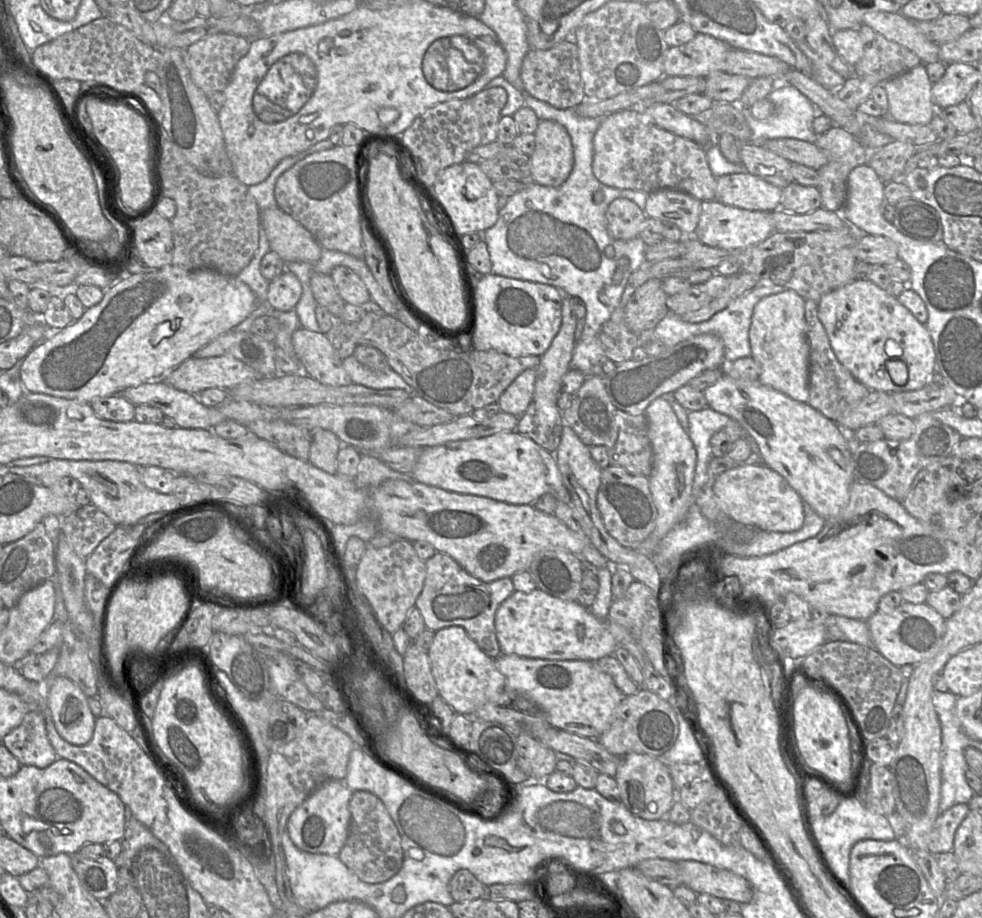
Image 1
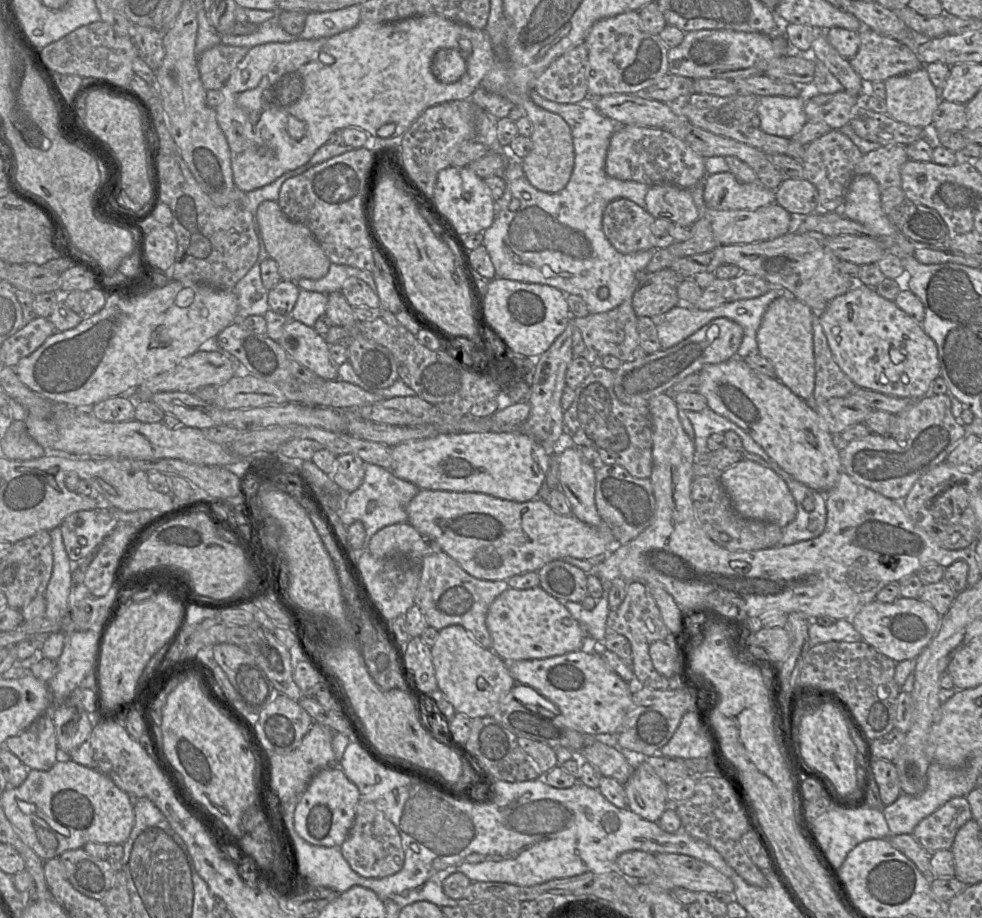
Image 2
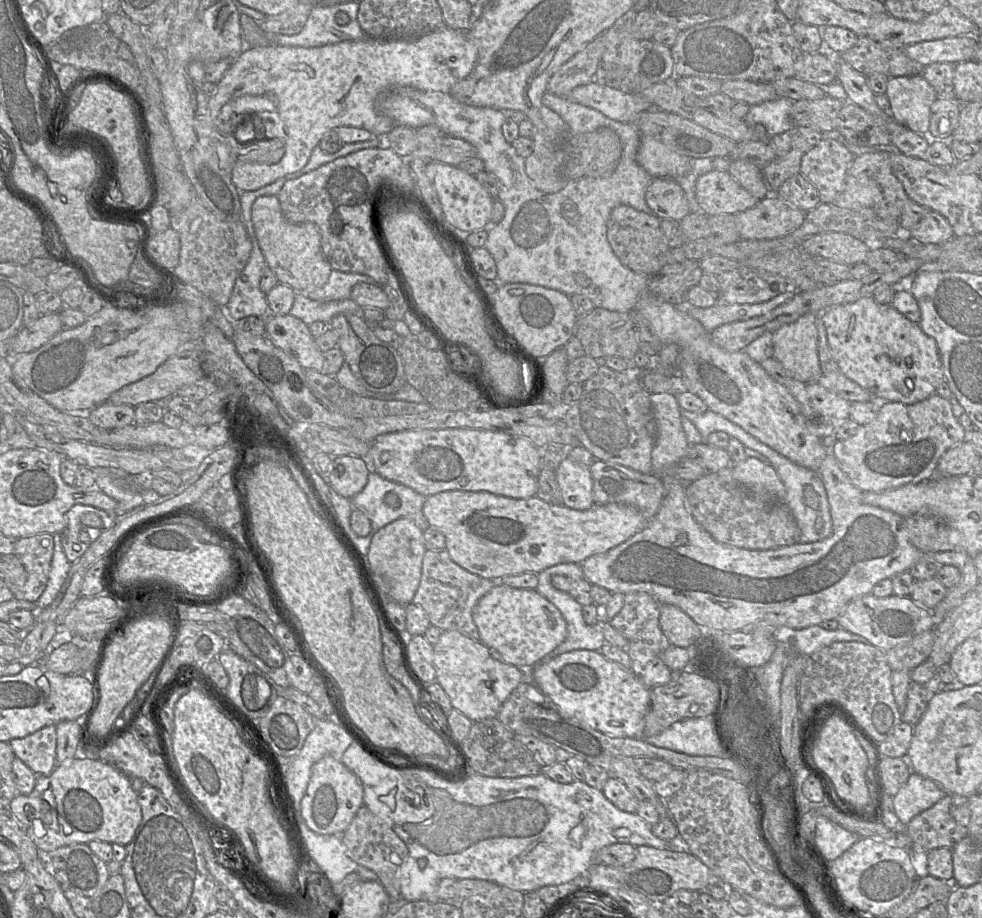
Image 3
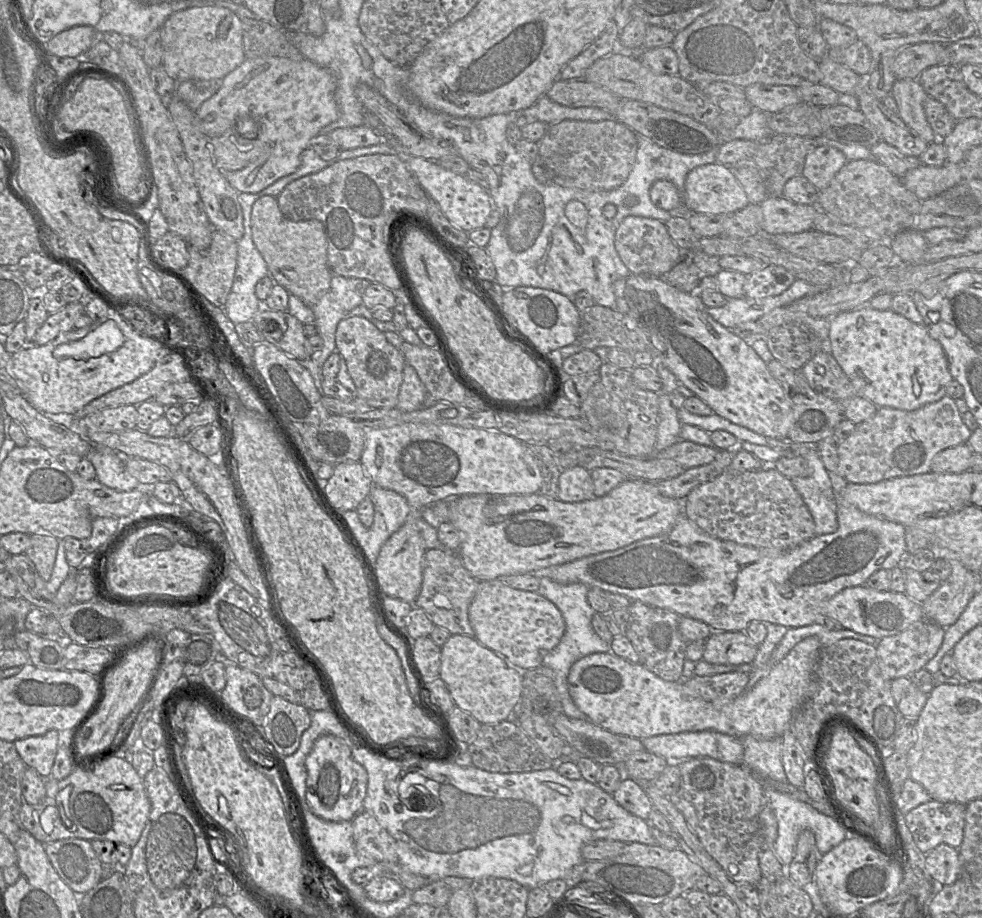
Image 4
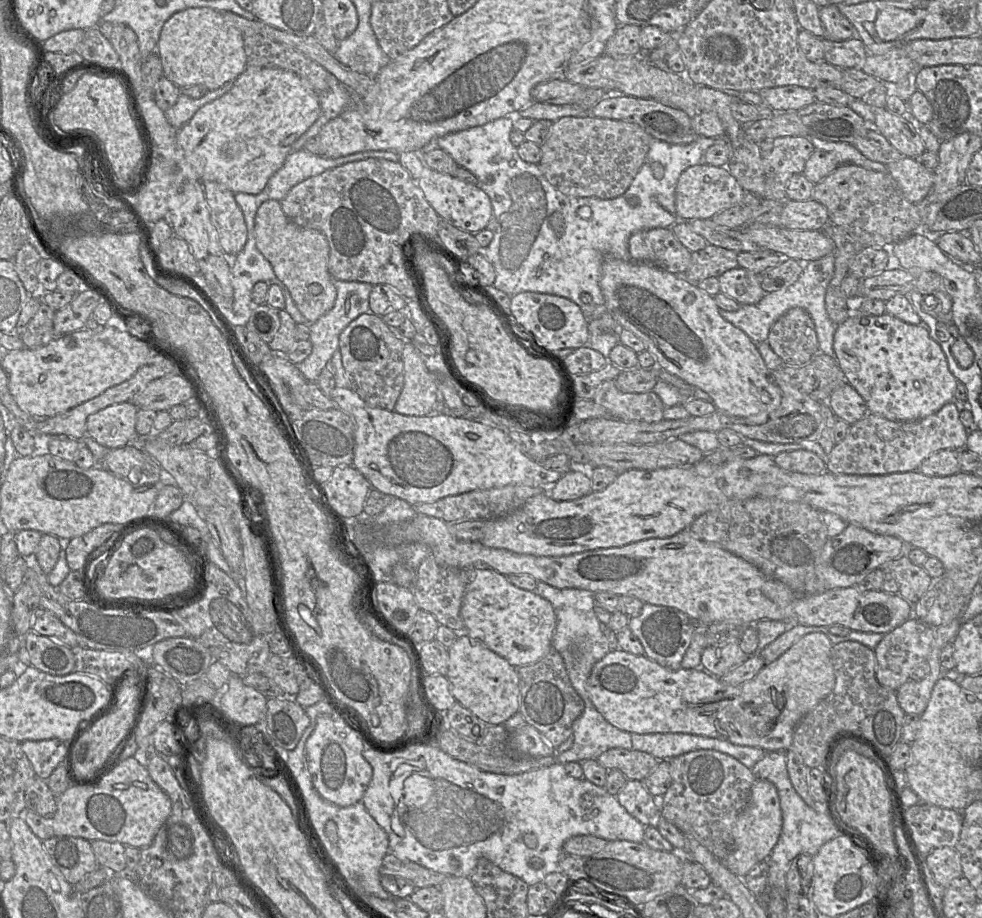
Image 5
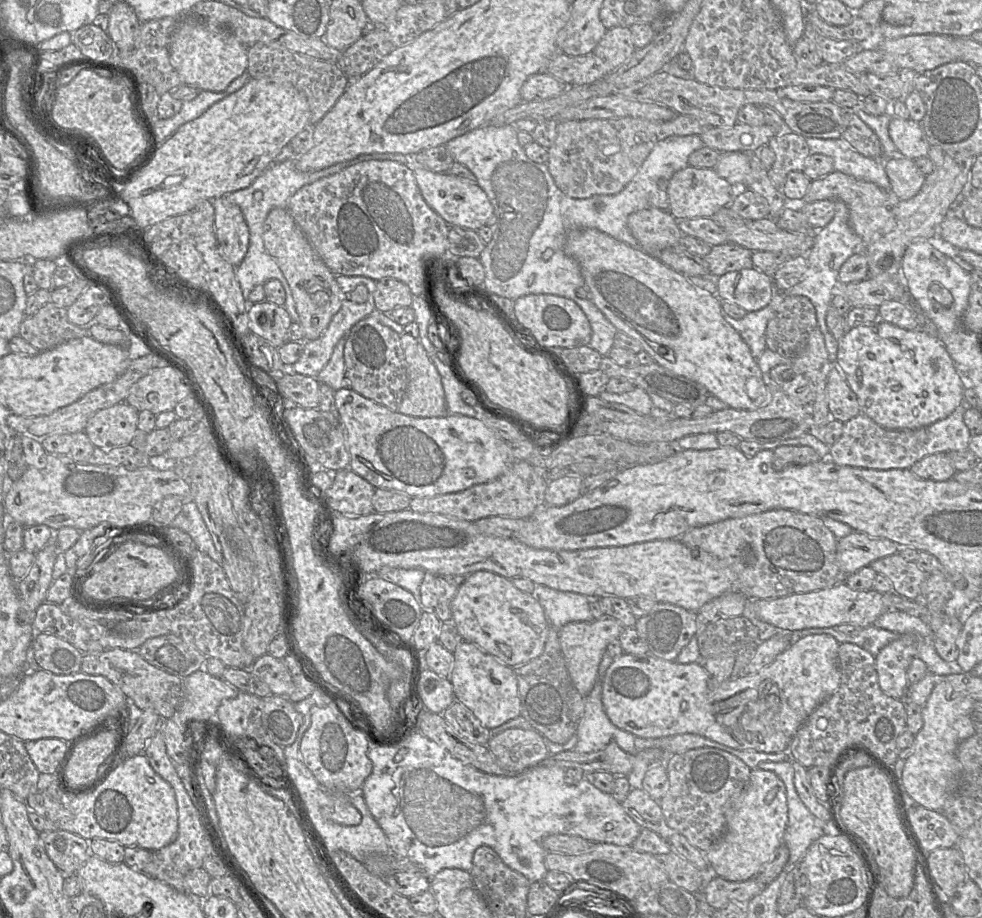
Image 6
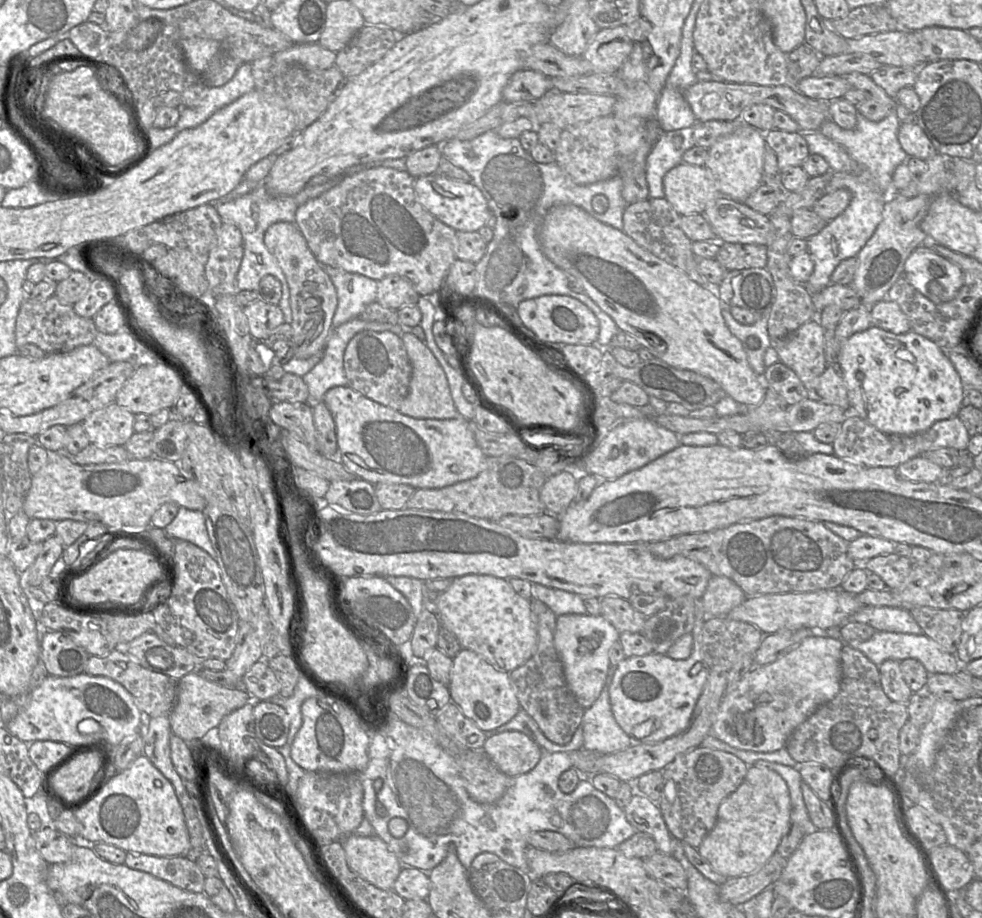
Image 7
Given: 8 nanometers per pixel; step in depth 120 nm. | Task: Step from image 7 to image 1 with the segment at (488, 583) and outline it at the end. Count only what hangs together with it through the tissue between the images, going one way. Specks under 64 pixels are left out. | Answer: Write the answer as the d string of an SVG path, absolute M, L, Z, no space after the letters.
M539 588L530 593L515 590L510 597L503 601L496 611L495 630L501 655L517 655L530 659L595 662L602 657L613 655L617 648L617 642L610 631L608 619L600 620L588 608L576 601L566 601L551 596Z

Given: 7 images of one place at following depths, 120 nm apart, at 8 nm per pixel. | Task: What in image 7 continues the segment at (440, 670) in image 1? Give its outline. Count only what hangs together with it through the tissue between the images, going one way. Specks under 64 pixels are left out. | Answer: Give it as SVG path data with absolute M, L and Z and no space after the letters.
M462 648L453 658L451 680L448 685L451 702L484 732L508 723L521 709L509 673L494 668L483 657Z

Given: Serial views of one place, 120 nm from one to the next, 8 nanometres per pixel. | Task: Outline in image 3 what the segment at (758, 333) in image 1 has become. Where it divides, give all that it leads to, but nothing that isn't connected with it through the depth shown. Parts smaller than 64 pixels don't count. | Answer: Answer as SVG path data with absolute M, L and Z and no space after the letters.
M806 313L773 333L773 357L797 380L815 383L821 376L817 316Z

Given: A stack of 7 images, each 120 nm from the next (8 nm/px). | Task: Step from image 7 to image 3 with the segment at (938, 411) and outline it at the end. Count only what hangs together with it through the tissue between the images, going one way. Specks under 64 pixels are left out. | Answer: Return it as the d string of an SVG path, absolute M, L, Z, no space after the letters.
M873 296L858 299L855 302L831 306L821 313L831 355L837 363L840 371L850 380L869 392L876 401L897 402L903 404L915 404L936 393L937 386L944 380L943 363L939 354L937 343L934 338L927 336L918 323L914 323L898 312L892 304L883 305L875 301Z

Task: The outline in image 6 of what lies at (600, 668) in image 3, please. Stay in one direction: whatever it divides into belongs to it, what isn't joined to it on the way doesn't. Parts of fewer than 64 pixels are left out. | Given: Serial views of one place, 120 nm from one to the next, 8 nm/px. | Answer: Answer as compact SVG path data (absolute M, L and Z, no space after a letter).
M828 634L810 635L793 642L770 665L755 674L716 682L701 662L680 664L644 655L623 653L607 669L602 682L602 702L610 721L618 728L641 738L696 734L736 750L780 753L789 746L798 729L840 684L838 649L840 643Z

